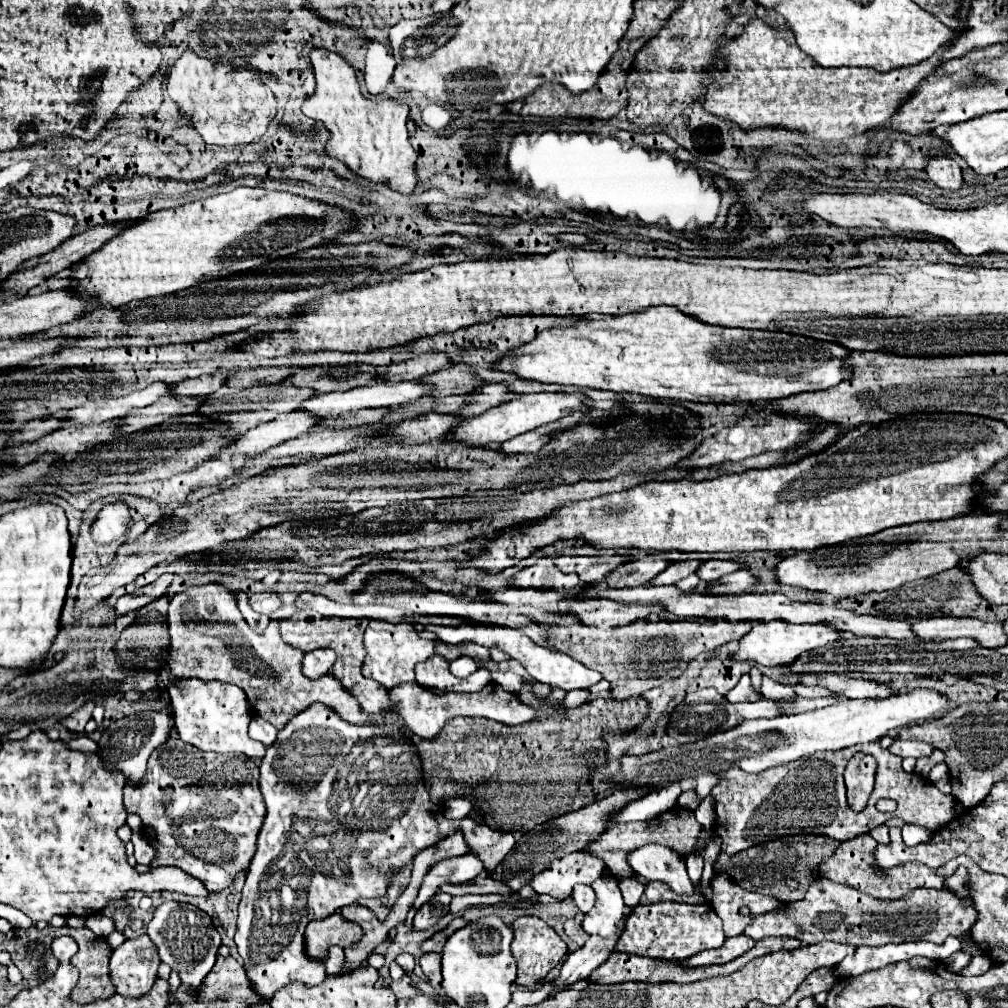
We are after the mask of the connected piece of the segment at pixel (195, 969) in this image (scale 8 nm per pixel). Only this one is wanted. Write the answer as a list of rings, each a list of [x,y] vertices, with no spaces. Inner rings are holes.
[[[167,900],[153,912],[153,920],[147,924],[147,936],[159,950],[161,962],[169,964],[173,970],[179,970],[181,982],[189,984],[189,992],[195,998],[203,986],[207,974],[213,970],[217,960],[217,950],[221,946],[221,936],[215,930],[211,918],[193,904]]]

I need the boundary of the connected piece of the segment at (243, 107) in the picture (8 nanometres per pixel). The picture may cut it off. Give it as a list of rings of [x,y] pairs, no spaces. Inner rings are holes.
[[[187,48],[171,66],[167,92],[179,104],[179,112],[189,116],[197,132],[207,144],[235,146],[259,140],[277,112],[271,90],[263,84],[255,70],[237,70],[233,64],[211,62]],[[183,104],[183,106],[181,106]]]

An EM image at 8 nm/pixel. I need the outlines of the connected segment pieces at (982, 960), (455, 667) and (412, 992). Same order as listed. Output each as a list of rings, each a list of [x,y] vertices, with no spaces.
[[[977,954],[977,956],[973,956],[973,960],[971,960],[971,964],[961,972],[963,976],[977,976],[977,974],[983,974],[983,972],[987,972],[991,968],[991,962],[985,958],[985,956],[981,956],[981,954]]]
[[[459,656],[457,660],[451,662],[451,672],[457,676],[457,678],[465,678],[469,674],[473,674],[477,670],[477,664],[471,656]]]
[[[403,976],[401,980],[393,980],[391,982],[391,990],[393,990],[393,994],[397,996],[397,998],[413,998],[413,996],[417,996],[421,990],[419,988],[413,988],[413,984],[411,984],[411,978],[409,976]]]

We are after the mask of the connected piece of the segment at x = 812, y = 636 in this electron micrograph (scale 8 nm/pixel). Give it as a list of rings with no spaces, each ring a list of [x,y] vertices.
[[[771,620],[771,622],[757,622],[749,634],[741,638],[741,646],[735,652],[735,660],[755,660],[763,666],[777,666],[777,664],[789,664],[797,656],[809,650],[815,650],[819,646],[825,646],[827,642],[837,642],[841,638],[841,632],[833,628],[827,622],[817,624],[793,624],[787,620]]]

